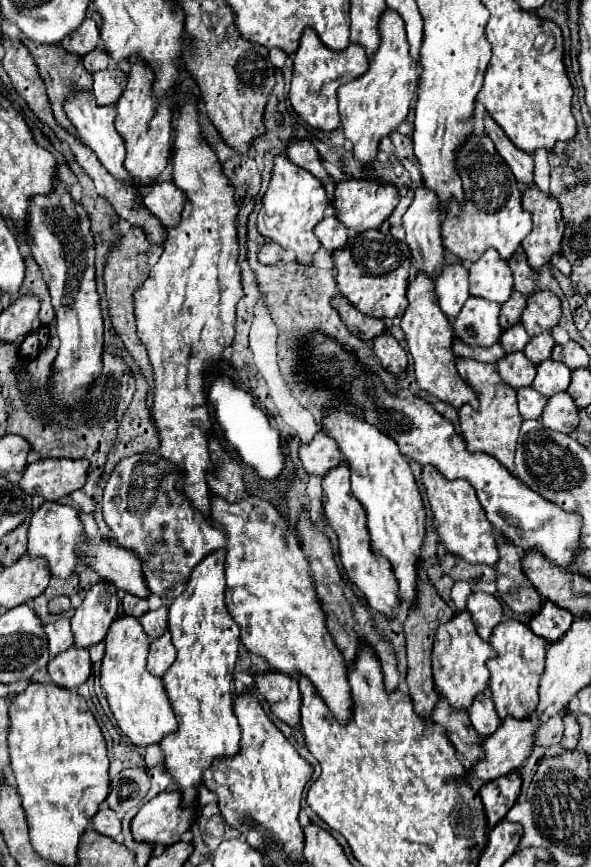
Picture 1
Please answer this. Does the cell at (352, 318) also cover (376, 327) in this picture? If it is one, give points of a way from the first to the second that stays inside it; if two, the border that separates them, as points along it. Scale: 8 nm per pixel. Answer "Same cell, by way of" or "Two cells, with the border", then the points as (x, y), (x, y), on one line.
Same cell, by way of (364, 327)

